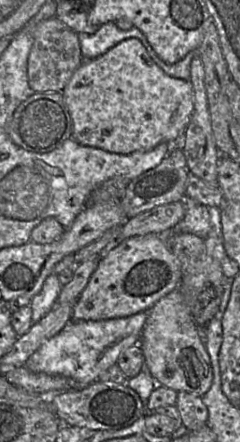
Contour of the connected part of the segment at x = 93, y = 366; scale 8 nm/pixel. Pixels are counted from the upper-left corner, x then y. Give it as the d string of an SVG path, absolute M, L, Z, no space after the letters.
M139 312L129 317L100 321L70 321L55 336L49 338L27 359L24 366L34 373L61 375L71 379L78 387L86 387L98 381L99 375L115 365L121 353L138 344L147 312Z

